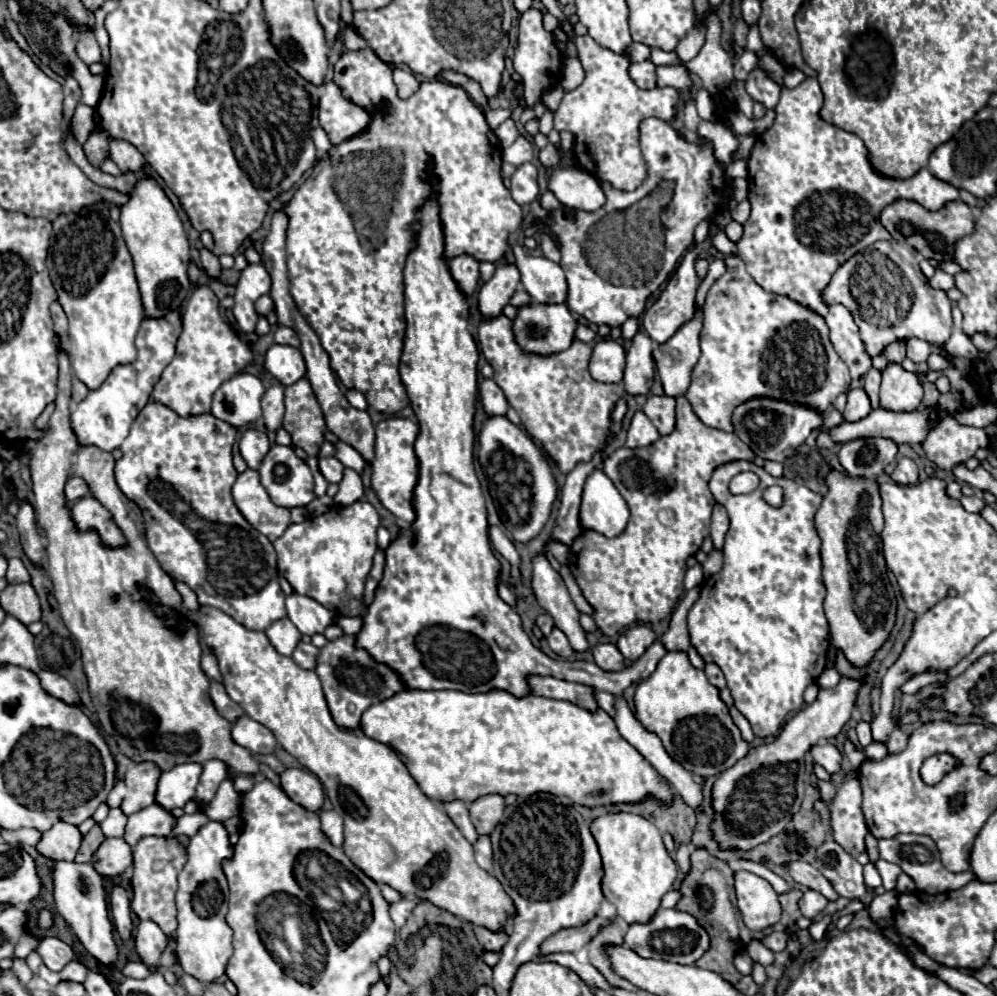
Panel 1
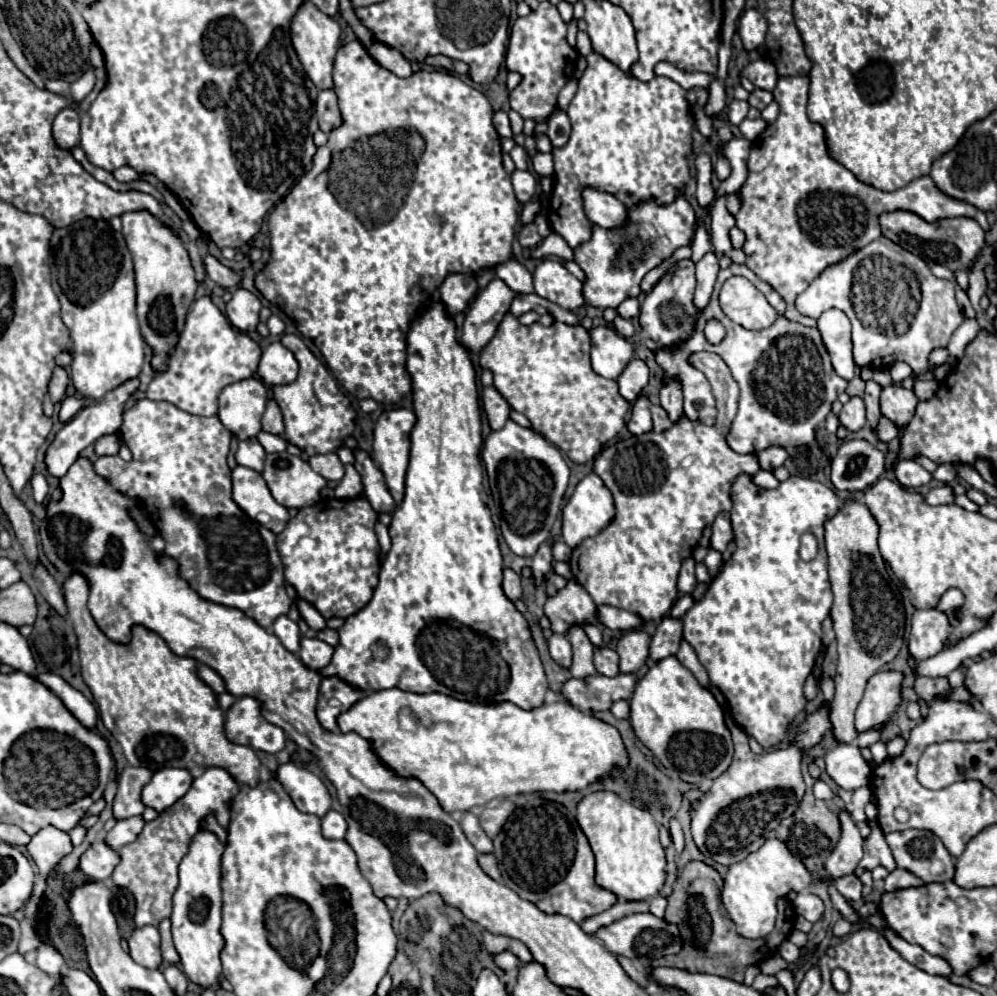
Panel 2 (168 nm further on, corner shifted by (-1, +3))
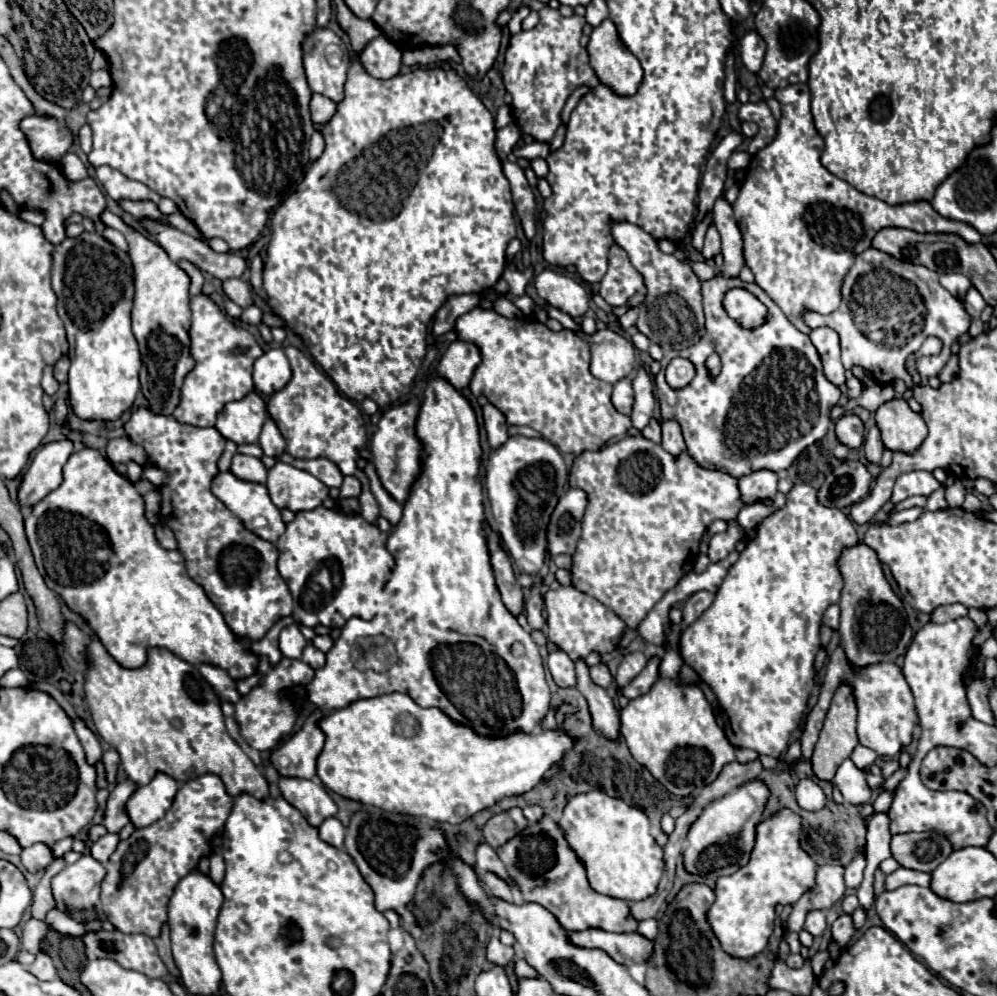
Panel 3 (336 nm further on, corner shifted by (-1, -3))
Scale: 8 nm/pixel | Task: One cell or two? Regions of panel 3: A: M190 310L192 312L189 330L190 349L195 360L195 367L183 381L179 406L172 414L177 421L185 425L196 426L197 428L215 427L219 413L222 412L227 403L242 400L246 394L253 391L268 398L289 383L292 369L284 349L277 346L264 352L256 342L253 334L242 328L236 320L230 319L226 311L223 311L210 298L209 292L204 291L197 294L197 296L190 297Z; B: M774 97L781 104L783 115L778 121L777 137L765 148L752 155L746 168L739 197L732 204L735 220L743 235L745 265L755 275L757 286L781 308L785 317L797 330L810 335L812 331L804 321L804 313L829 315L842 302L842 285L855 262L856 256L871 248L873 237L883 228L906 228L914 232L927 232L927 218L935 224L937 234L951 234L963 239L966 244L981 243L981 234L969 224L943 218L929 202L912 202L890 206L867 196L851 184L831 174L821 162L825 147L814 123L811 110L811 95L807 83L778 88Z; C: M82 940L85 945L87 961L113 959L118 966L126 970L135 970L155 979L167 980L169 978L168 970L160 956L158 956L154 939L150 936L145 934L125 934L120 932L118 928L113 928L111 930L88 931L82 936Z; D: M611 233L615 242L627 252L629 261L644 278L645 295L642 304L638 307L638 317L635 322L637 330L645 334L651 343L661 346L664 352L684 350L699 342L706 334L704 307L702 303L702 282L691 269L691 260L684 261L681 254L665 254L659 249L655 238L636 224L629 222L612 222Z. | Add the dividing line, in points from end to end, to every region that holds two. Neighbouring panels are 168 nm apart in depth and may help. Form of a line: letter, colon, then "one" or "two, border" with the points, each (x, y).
A: two, border (263, 350), (252, 365), (251, 379), (255, 390)
B: one
C: one
D: one

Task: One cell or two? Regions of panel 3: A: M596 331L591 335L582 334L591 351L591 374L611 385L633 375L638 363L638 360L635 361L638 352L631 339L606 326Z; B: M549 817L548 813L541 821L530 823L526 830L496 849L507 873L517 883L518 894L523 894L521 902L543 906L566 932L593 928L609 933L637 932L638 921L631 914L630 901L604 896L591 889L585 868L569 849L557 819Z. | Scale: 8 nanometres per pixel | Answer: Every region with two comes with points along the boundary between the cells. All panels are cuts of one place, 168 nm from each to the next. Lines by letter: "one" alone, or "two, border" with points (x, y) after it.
A: one
B: one

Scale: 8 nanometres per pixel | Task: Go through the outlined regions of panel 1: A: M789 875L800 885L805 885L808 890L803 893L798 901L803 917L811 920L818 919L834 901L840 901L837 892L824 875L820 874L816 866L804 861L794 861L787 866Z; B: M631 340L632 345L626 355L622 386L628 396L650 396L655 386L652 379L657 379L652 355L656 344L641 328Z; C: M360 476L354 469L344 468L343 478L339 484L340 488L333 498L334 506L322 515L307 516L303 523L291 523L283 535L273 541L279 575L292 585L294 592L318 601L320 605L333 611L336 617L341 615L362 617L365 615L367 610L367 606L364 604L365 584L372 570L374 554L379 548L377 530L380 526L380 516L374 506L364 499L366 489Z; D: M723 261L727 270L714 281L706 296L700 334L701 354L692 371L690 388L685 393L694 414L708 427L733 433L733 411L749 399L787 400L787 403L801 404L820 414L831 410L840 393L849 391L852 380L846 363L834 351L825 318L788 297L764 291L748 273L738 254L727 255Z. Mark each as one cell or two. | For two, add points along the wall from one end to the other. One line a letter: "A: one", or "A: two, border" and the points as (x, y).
A: two, border (808, 888), (817, 890), (831, 903)
B: one
C: two, border (363, 499), (361, 498), (346, 505), (334, 505)
D: one

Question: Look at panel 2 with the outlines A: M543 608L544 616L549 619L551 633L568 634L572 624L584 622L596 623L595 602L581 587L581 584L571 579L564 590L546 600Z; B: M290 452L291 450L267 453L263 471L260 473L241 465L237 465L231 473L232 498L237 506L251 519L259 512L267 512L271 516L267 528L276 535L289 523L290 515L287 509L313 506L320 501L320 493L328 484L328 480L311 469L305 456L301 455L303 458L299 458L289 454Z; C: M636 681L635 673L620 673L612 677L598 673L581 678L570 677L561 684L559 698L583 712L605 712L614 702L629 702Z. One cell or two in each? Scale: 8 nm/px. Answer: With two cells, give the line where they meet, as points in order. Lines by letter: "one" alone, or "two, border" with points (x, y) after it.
A: one
B: two, border (260, 472), (272, 497), (287, 508)
C: one

